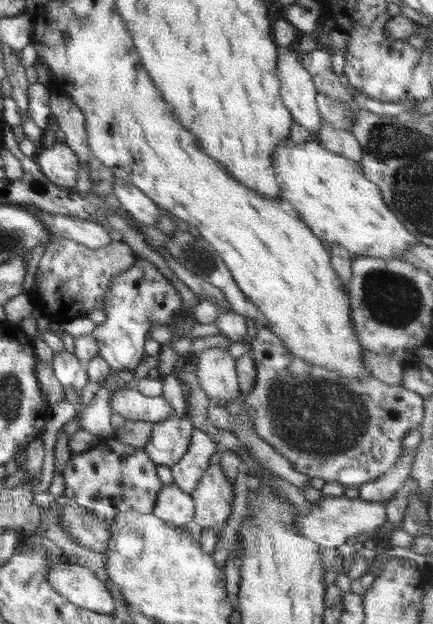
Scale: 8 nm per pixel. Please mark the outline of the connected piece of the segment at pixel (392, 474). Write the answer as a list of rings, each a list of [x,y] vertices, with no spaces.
[[[406,449],[398,457],[398,462],[384,476],[374,482],[366,482],[359,485],[359,497],[364,500],[383,502],[394,497],[402,488],[406,477],[410,477],[411,468],[414,462],[416,450]]]

